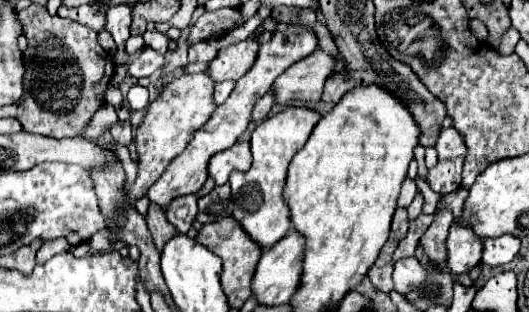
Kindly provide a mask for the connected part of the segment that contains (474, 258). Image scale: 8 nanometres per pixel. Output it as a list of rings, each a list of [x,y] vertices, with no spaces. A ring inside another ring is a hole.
[[[454,220],[450,226],[450,236],[446,242],[448,248],[448,268],[458,276],[458,282],[470,286],[468,270],[478,266],[482,260],[482,238],[474,236],[474,230],[460,220]]]

